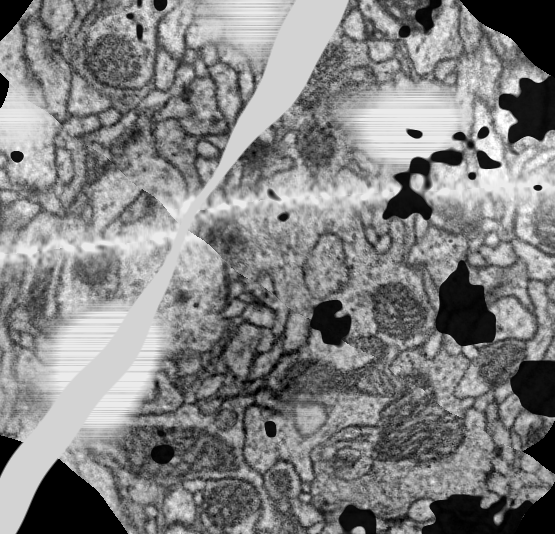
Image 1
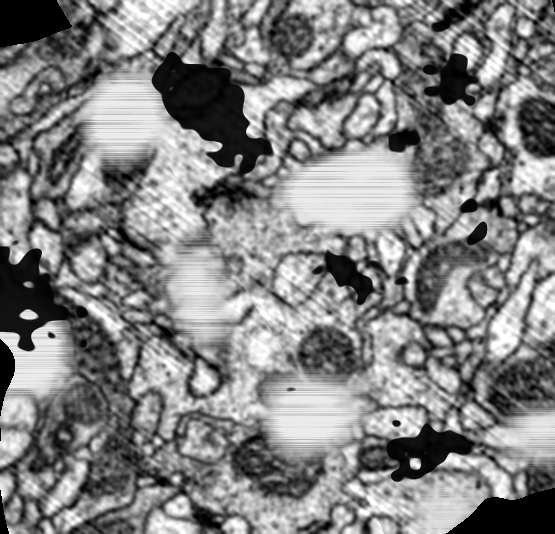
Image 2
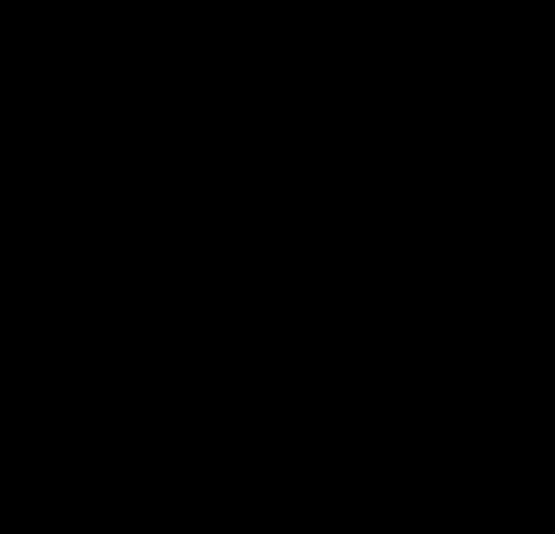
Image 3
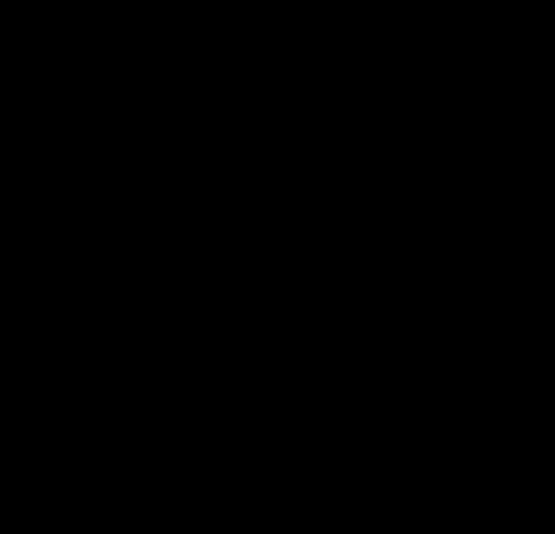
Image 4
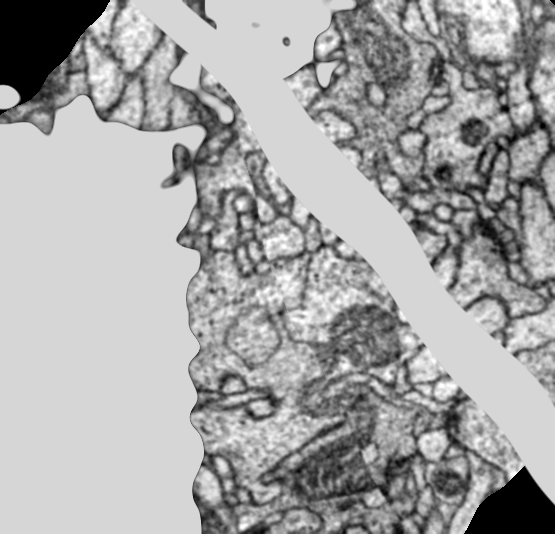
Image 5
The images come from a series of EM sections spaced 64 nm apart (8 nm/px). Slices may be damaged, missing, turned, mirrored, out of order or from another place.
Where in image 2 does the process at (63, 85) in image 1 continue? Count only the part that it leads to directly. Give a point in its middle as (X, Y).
(216, 33)

